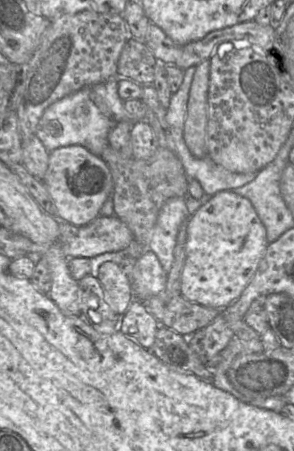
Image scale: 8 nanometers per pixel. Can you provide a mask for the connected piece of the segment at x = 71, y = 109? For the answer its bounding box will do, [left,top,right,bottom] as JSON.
[35,76,135,156]

